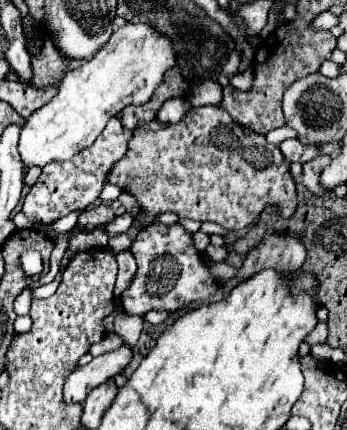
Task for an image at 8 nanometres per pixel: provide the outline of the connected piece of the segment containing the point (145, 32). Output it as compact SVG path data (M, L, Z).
M127 23L117 29L107 45L91 61L69 71L61 79L57 95L33 119L27 119L19 139L23 167L45 167L51 161L67 161L89 147L111 117L117 117L127 105L147 103L171 65L175 65L173 41L165 39L159 31L143 23Z

